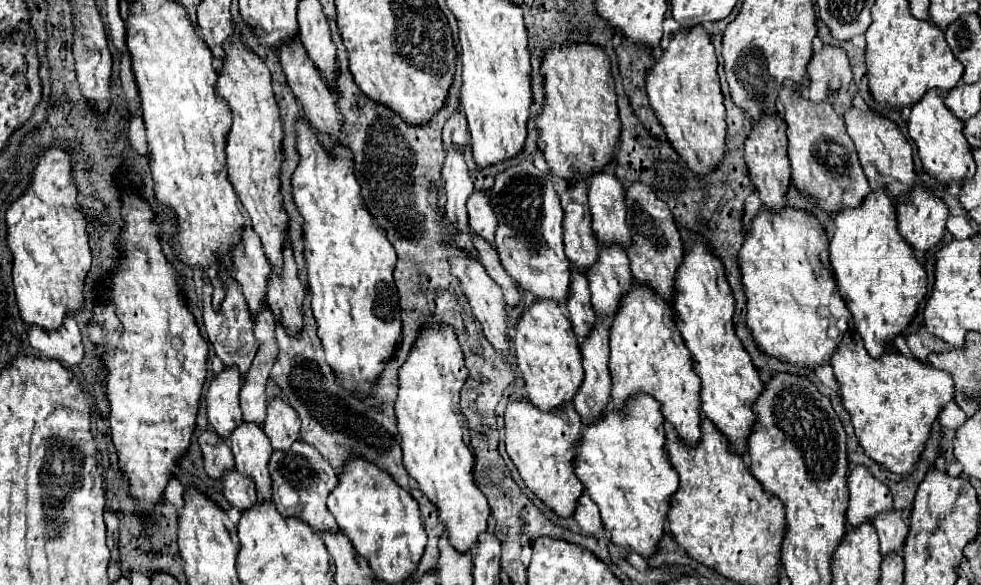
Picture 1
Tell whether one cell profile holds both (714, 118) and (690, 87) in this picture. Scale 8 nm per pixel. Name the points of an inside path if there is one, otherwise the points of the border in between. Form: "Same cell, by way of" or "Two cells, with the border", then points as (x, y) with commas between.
Same cell, by way of (697, 105)

